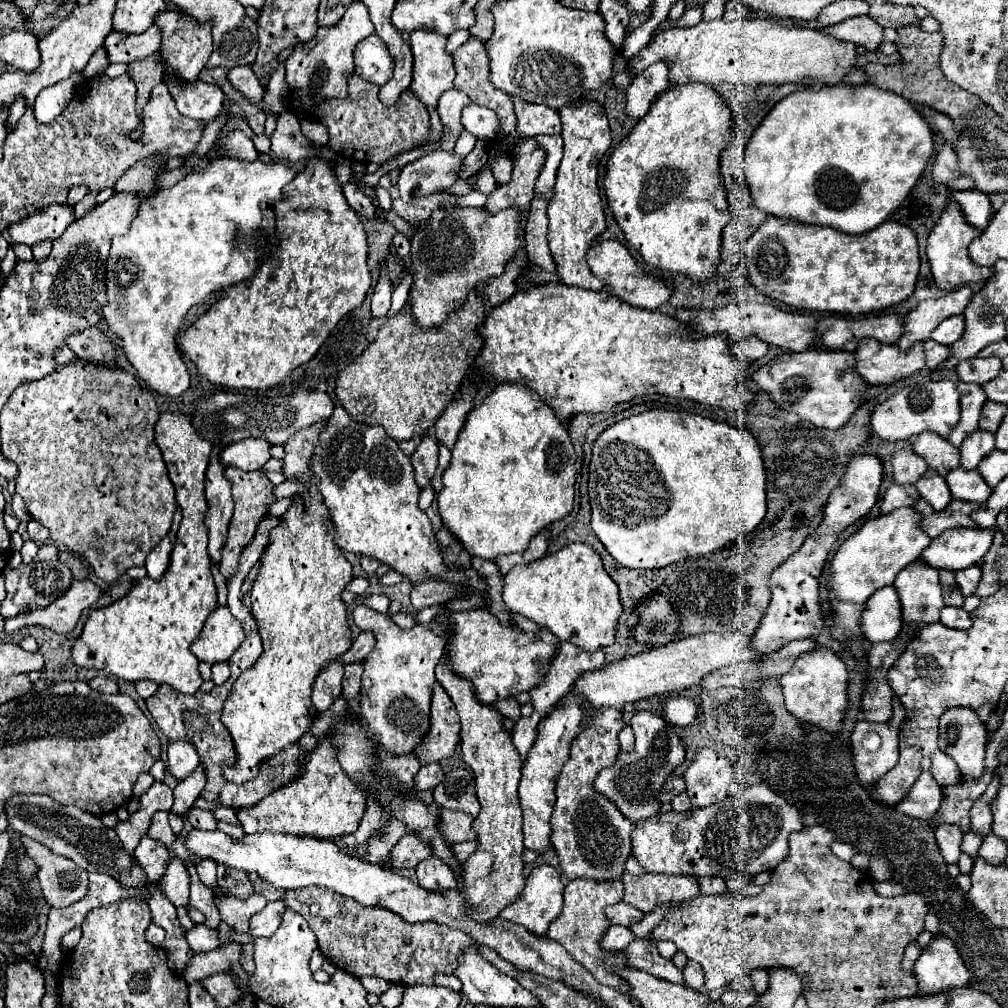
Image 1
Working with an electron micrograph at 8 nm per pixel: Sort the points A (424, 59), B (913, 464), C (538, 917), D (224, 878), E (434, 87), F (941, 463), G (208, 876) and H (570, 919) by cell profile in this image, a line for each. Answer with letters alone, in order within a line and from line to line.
A E
B
C
D
F
G
H

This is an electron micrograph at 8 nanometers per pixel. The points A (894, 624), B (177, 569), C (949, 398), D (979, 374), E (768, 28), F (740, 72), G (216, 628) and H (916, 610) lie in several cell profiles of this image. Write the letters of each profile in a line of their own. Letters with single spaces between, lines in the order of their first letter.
A
B
C
D
E F
G
H

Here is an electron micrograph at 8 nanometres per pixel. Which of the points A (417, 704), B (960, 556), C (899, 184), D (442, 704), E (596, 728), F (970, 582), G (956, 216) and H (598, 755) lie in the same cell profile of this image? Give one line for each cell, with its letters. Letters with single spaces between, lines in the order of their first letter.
A
B
C
D
E H
F
G

